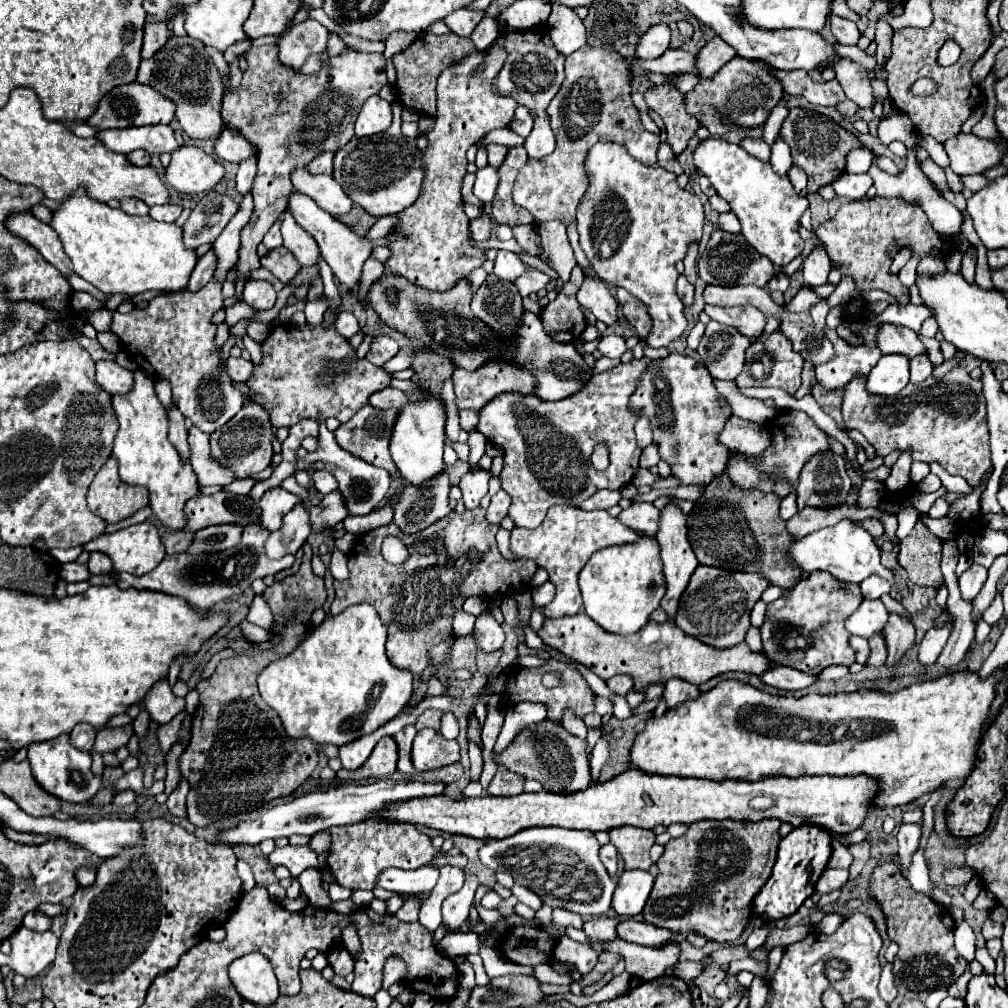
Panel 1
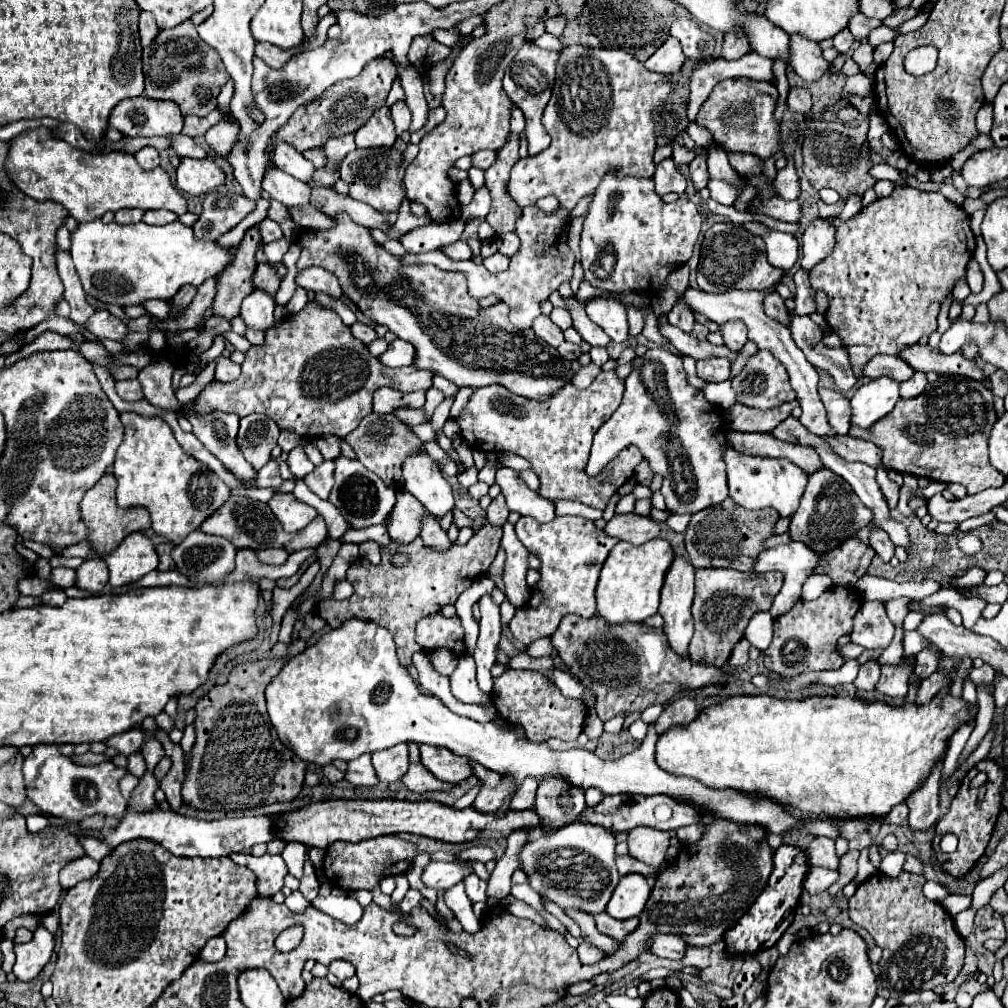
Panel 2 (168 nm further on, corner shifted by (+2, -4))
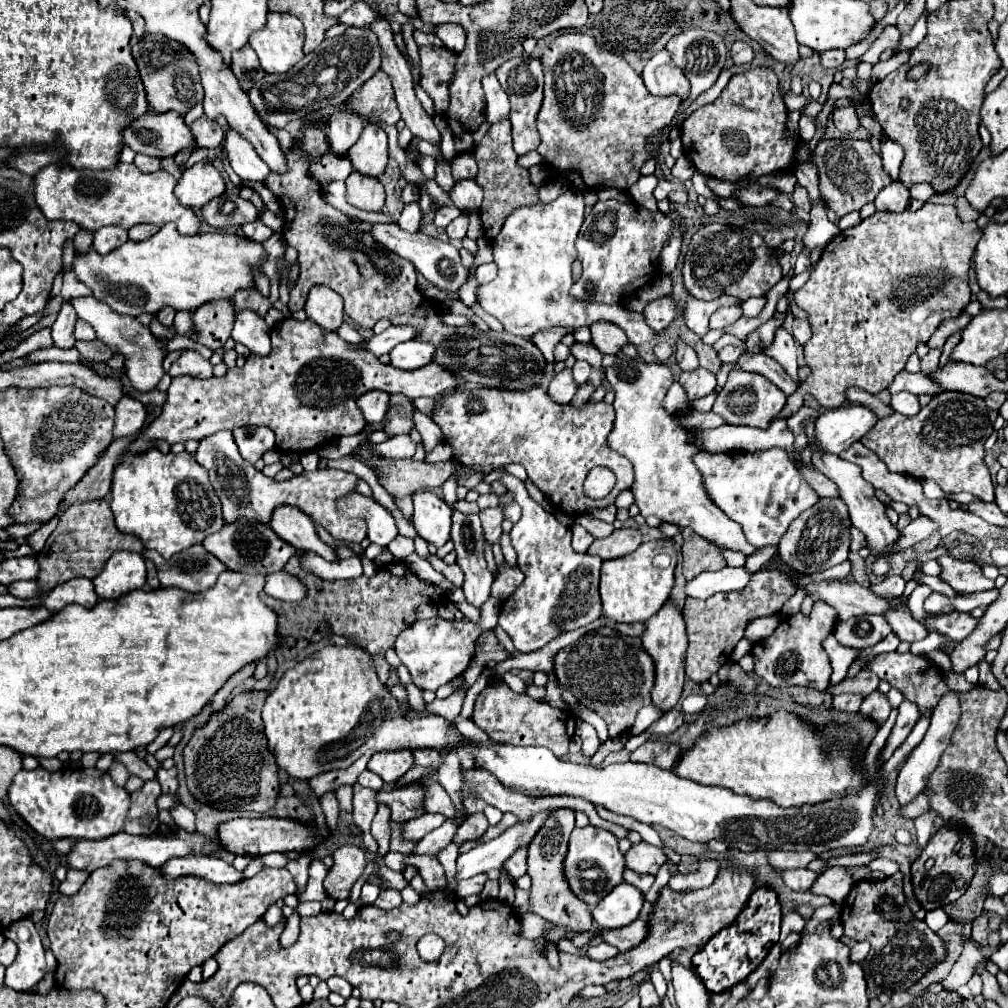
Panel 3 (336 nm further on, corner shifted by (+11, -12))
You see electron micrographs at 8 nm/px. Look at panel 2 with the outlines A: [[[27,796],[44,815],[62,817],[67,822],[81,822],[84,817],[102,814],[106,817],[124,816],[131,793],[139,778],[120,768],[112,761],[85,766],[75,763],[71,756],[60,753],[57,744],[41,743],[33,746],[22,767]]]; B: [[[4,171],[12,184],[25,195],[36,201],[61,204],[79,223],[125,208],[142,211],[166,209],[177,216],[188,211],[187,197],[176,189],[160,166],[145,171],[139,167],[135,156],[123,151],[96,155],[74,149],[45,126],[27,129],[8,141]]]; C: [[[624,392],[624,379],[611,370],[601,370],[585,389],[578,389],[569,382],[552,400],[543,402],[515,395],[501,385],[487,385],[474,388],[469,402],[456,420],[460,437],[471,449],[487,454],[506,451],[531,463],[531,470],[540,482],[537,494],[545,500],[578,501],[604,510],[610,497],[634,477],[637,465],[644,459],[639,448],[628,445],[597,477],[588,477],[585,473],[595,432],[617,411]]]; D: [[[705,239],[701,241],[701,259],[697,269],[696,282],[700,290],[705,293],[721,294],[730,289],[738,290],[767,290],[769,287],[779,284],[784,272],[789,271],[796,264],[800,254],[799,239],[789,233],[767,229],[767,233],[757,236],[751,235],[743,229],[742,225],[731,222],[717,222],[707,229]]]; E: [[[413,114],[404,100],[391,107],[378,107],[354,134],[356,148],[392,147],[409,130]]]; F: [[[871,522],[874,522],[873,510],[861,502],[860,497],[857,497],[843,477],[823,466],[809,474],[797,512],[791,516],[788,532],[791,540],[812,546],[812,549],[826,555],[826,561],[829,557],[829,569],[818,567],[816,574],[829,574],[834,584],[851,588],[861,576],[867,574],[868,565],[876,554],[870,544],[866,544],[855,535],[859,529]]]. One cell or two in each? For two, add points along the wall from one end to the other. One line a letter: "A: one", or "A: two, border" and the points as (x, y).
A: two, border (127, 772), (119, 782), (120, 793), (127, 802)
B: one
C: one
D: two, border (761, 236), (761, 243), (767, 260), (783, 272)
E: two, border (389, 107), (388, 112), (393, 122), (394, 132), (398, 137)
F: two, border (854, 535), (846, 537), (826, 555)

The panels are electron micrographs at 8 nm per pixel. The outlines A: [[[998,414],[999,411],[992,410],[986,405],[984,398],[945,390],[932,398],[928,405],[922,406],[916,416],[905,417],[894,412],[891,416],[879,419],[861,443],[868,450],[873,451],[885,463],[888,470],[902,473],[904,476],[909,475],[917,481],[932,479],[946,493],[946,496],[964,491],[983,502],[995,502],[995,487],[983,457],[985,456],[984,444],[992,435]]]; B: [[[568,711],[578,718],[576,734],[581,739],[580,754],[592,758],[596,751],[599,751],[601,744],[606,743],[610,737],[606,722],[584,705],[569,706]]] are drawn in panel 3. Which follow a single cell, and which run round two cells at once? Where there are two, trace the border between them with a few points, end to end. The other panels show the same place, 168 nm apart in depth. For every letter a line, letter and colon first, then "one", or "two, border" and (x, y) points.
A: one
B: two, border (578, 721), (581, 719), (587, 721), (596, 731), (601, 743)

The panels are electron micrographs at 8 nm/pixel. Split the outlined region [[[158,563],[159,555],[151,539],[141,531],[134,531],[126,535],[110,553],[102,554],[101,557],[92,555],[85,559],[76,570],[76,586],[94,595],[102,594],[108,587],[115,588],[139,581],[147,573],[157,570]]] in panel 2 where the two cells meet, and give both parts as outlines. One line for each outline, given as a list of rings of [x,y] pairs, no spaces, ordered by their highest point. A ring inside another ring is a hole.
[[[141,531],[129,533],[119,546],[101,557],[107,564],[109,588],[139,581],[147,573],[157,570],[159,563],[156,546]]]
[[[92,555],[76,570],[76,586],[98,595],[108,589],[108,568],[102,557]]]

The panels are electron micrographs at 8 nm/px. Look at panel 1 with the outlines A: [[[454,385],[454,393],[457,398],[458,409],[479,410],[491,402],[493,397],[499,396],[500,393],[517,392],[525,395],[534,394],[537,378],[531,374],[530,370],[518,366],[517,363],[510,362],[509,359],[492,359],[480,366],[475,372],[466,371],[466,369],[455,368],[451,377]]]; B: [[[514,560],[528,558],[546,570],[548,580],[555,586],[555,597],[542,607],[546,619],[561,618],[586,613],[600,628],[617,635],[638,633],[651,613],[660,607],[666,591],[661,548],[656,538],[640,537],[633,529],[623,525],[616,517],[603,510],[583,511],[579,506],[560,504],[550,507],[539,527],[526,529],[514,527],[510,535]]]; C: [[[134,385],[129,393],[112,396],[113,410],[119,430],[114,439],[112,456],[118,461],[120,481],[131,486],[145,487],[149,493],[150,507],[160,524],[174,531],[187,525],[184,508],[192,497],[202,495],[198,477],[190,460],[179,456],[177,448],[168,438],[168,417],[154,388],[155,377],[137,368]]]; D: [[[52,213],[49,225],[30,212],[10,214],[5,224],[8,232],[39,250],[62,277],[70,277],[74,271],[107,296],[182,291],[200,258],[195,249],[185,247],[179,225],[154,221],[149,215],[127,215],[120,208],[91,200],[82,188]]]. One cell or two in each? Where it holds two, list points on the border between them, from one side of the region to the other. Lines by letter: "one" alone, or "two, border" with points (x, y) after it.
A: one
B: two, border (640, 537), (633, 542), (604, 546), (586, 561), (579, 571), (577, 578), (584, 611)
C: one
D: two, border (50, 224), (49, 226), (58, 236), (63, 252), (70, 260), (74, 270)

